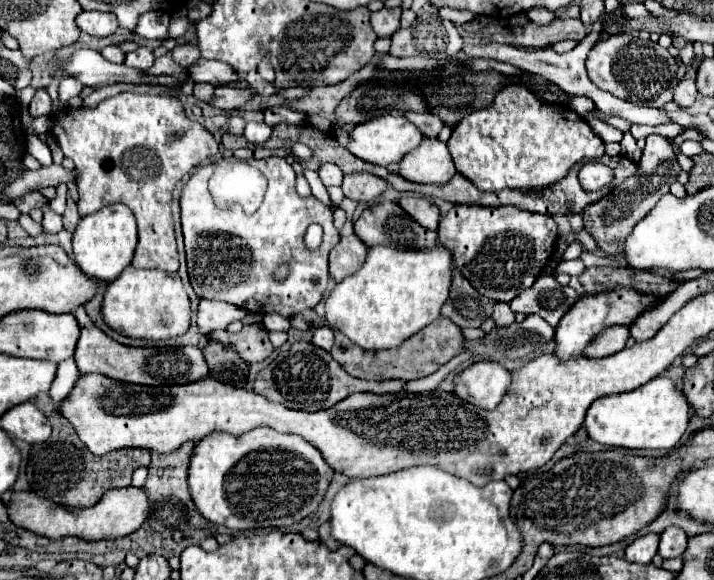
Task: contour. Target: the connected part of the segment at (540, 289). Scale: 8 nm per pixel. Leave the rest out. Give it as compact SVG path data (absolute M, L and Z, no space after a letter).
M546 272L544 276L538 276L532 288L528 292L522 292L516 296L516 300L510 302L512 312L522 314L538 314L544 318L552 328L560 322L560 318L570 310L570 306L580 296L570 286L560 286L554 278L554 274Z

